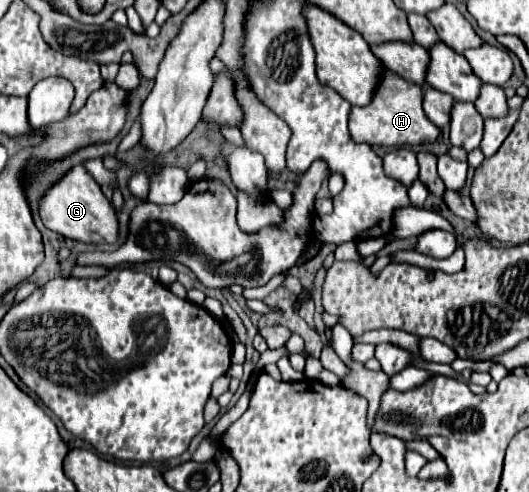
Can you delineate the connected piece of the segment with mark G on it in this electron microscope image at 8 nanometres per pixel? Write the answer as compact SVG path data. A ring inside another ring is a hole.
M83 165L69 169L53 187L47 189L39 201L39 215L47 229L81 243L115 243L119 235L119 223L113 205L105 199L101 187Z

